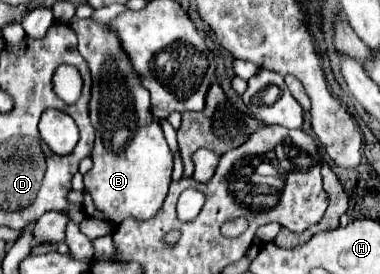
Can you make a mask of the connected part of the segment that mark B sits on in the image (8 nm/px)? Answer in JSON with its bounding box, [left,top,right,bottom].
[68,19,172,225]

